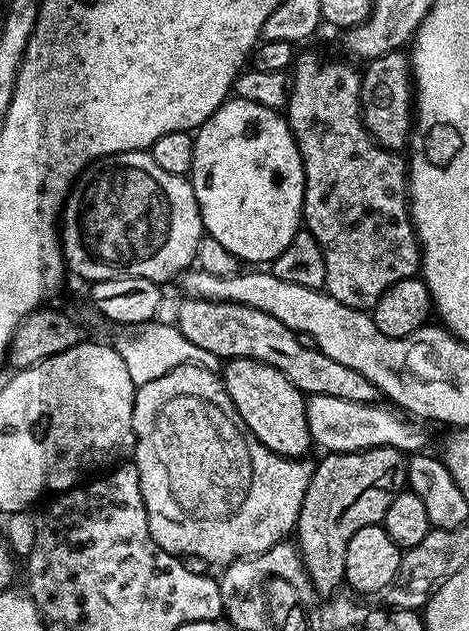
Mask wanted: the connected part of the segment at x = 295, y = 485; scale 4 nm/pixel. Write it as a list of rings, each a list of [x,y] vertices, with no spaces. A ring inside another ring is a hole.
[[[185,364],[167,371],[149,383],[137,386],[135,403],[133,404],[133,439],[134,446],[131,450],[132,460],[139,471],[139,487],[143,491],[143,503],[147,511],[147,519],[155,521],[157,505],[151,505],[151,459],[149,457],[171,457],[173,449],[181,449],[187,457],[195,457],[195,465],[203,477],[207,477],[209,485],[217,487],[217,507],[221,507],[221,567],[230,561],[237,561],[240,557],[253,557],[256,553],[267,551],[278,543],[286,540],[296,530],[299,511],[303,507],[303,495],[307,495],[307,487],[311,483],[314,462],[309,459],[294,459],[280,457],[272,453],[249,428],[243,423],[239,411],[235,411],[235,403],[231,403],[231,395],[227,395],[224,380],[216,372],[205,370],[201,365]]]

